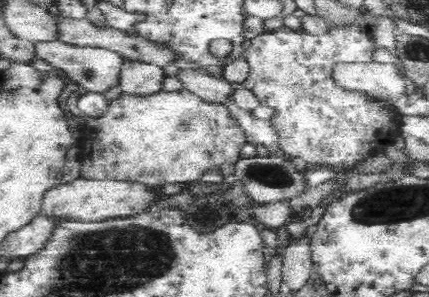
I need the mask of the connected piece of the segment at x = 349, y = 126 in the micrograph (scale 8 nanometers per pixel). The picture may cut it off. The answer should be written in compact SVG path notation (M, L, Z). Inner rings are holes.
M288 27L280 29L278 32L272 34L262 33L256 38L251 40L248 49L243 52L243 57L248 61L250 65L250 74L248 80L244 82L243 87L250 89L252 93L256 95L256 98L260 101L261 106L266 106L267 108L274 109L275 116L271 118L271 121L275 124L275 127L280 131L281 139L279 148L283 150L286 157L291 159L298 156L298 158L303 158L308 162L309 167L317 167L321 164L327 164L327 166L338 167L339 171L348 171L356 166L360 161L367 158L370 154L376 151L383 151L386 146L390 146L396 138L396 119L397 116L390 115L384 107L380 107L382 101L378 101L372 97L366 95L360 95L360 93L350 93L350 91L344 91L334 83L332 80L332 75L330 70L336 62L344 61L345 63L367 63L372 61L372 49L374 39L370 37L368 33L360 31L358 27L334 27L332 30L325 35L311 35L306 32L297 33Z

